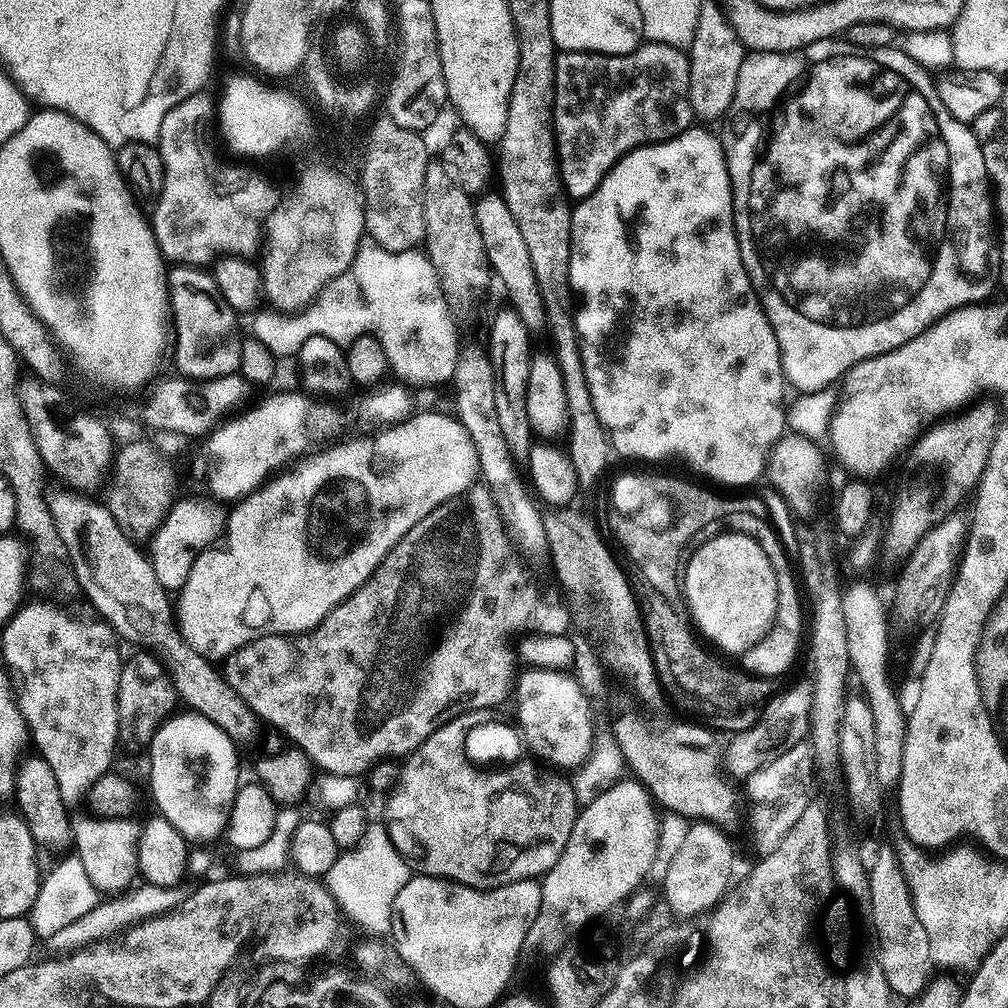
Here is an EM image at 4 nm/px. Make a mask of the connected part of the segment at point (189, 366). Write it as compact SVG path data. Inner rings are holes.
M200 266L168 268L168 307L174 333L176 368L186 380L213 380L240 371L242 333L238 314L222 298L215 275Z

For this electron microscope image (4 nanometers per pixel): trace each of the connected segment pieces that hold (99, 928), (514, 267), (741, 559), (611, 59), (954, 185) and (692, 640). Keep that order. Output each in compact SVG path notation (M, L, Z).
M182 883L174 887L160 887L153 884L139 885L131 889L128 893L121 896L114 896L100 901L94 909L87 914L82 914L75 922L70 922L64 929L58 930L46 938L46 944L54 951L54 954L66 954L73 951L95 945L96 943L116 933L119 935L122 931L132 927L132 925L148 919L152 916L160 915L164 912L171 912L179 907L191 896L192 888L189 883Z
M488 190L475 201L478 234L482 234L482 246L486 250L489 269L500 275L504 283L504 292L508 295L507 303L519 314L529 333L543 333L547 325L542 294L538 292L538 278L534 278L534 266L530 266L530 250L526 250L526 238L518 230L518 222L506 206L503 195Z
M725 530L712 540L704 540L687 557L682 577L682 591L686 608L692 611L691 623L698 629L699 635L705 641L713 640L722 651L733 654L750 650L767 635L778 614L779 608L776 607L781 607L782 604L778 598L778 582L774 574L774 566L770 558L766 558L762 546L758 546L758 542L754 542L754 538L747 537L746 534Z
M641 43L639 48L621 56L607 56L601 52L560 52L556 57L556 89L552 103L552 129L556 132L556 163L560 166L560 182L563 191L569 197L583 198L589 196L602 182L605 174L623 158L627 152L633 152L642 144L660 144L663 140L682 134L693 127L692 103L690 102L690 66L688 52L669 44Z
M833 38L833 39L831 39L831 40L819 40L819 41L818 41L818 42L814 42L814 43L813 43L813 44L811 44L811 45L810 45L810 46L806 46L806 47L805 47L805 48L799 48L799 49L798 49L798 50L794 50L794 51L793 51L793 52L752 52L752 53L751 53L751 54L748 54L748 55L745 55L745 57L744 57L744 61L743 61L743 62L742 62L742 70L738 70L738 82L737 82L737 83L736 83L736 89L735 89L735 90L734 90L734 98L733 98L733 99L732 99L732 104L731 104L731 106L730 106L730 107L729 107L729 108L728 108L728 114L727 114L727 117L726 117L726 119L725 119L725 120L724 120L724 121L723 121L723 124L724 124L724 123L725 123L725 124L724 124L724 132L723 132L723 131L722 131L722 143L723 143L723 146L724 146L724 157L725 157L725 158L726 158L726 166L727 166L727 167L728 167L728 173L729 173L729 174L730 174L730 182L731 182L731 183L732 183L732 213L733 213L733 214L734 214L734 226L735 226L735 227L736 227L736 237L737 237L737 238L738 238L738 250L739 250L739 251L740 251L740 253L741 253L741 254L742 254L742 262L743 262L743 263L744 263L744 265L745 265L745 266L746 266L746 274L747 274L747 275L748 275L748 277L749 277L749 278L750 278L750 282L751 282L751 283L752 283L752 285L753 285L753 286L754 286L754 290L755 290L755 291L756 291L756 296L757 296L757 297L758 297L758 298L759 298L759 300L760 300L760 305L761 305L761 306L762 306L762 310L763 310L763 311L764 311L764 313L765 313L765 314L766 314L766 318L767 318L767 319L768 319L768 321L769 321L769 322L770 322L770 326L771 326L771 327L772 327L772 329L773 329L773 330L774 330L774 334L775 334L775 335L776 335L776 337L777 337L777 338L778 338L778 350L779 350L779 351L780 351L780 361L781 361L781 362L782 362L782 366L783 366L783 367L784 367L784 379L785 379L785 381L787 381L787 383L788 383L788 384L789 384L789 385L791 385L791 387L792 387L792 384L793 384L793 386L794 386L794 387L796 387L796 389L795 389L795 391L796 391L796 392L797 392L797 393L802 393L802 392L817 392L817 391L818 391L818 390L822 390L822 389L823 389L823 388L832 388L832 387L833 387L833 385L835 385L835 383L834 383L834 382L835 382L835 380L836 380L836 383L837 383L837 382L840 382L840 381L843 381L843 378L844 378L844 376L845 376L845 374L846 374L846 373L848 373L848 371L849 371L849 370L850 370L850 369L852 369L852 368L853 368L853 367L854 367L854 365L855 365L855 364L857 364L857 363L858 363L858 362L862 362L862 361L863 361L863 360L865 360L865 359L866 359L866 358L874 358L874 357L875 357L875 356L877 356L877 355L878 355L878 354L886 354L886 353L887 353L887 352L889 352L889 351L890 351L890 350L894 350L894 349L895 349L895 348L897 348L897 347L898 347L898 346L902 346L902 345L903 345L903 344L905 344L905 343L906 343L906 342L910 342L910 338L914 338L914 337L915 337L915 336L917 336L917 335L918 335L918 334L922 334L922 330L926 330L926 329L927 329L927 328L928 328L928 327L929 327L929 326L931 326L931 324L933 324L933 323L934 323L934 322L938 322L938 321L939 321L939 320L941 320L941 318L942 318L942 317L943 317L943 316L945 316L945 315L946 315L946 314L950 314L950 313L951 313L951 312L953 312L953 311L954 311L954 309L956 309L956 308L964 308L964 307L966 307L966 305L968 305L968 304L979 304L979 303L981 303L981 302L984 302L984 301L987 301L987 300L988 300L988 299L989 299L989 297L991 297L991 296L988 296L988 295L990 295L990 294L991 294L991 292L992 292L992 291L994 291L994 290L995 290L995 291L997 291L997 288L998 288L998 277L999 277L999 274L1000 274L1000 250L999 250L999 247L998 247L998 240L997 240L997 237L996 237L996 236L995 236L995 235L994 235L994 192L993 192L993 189L992 189L992 188L991 188L991 187L990 187L990 181L989 181L989 178L988 178L988 171L987 171L987 170L986 170L986 162L985 162L985 161L984 161L984 159L983 159L983 158L982 158L982 150L981 150L981 149L980 149L980 141L981 141L981 137L980 137L980 136L979 136L979 135L977 135L977 136L975 136L975 134L974 134L974 133L972 133L972 132L971 132L971 131L972 131L972 130L973 130L973 129L972 129L972 128L971 128L971 127L969 127L969 125L967 125L967 124L963 124L963 123L962 123L962 122L958 122L958 118L954 118L954 116L953 116L953 114L950 114L950 112L949 112L949 110L948 110L948 109L947 109L947 108L946 108L946 106L944 106L944 105L943 105L943 104L942 104L942 99L941 99L941 98L939 98L939 90L938 90L938 88L937 88L937 81L936 81L936 80L935 80L935 79L934 79L934 78L933 78L933 80L932 80L932 76L933 76L933 73L932 73L932 72L931 72L931 71L929 71L929 69L926 69L926 68L924 68L924 67L923 67L923 66L921 66L921 65L920 65L920 64L919 64L919 63L918 63L918 62L914 62L914 58L910 58L910 57L909 57L909 56L907 56L907 55L906 55L906 54L905 54L905 53L904 53L904 51L903 51L903 50L901 50L901 49L900 49L900 48L899 48L899 47L896 47L896 48L895 48L895 46L889 46L889 47L887 47L887 48L860 48L860 47L859 47L859 46L858 46L858 45L856 45L856 44L852 44L852 43L851 43L851 42L849 42L849 40L848 40L848 39L847 39L847 38Z
M640 582L635 585L634 591L644 616L644 629L652 651L652 661L667 699L672 701L680 696L681 706L693 712L697 716L693 717L701 725L717 733L735 734L754 726L758 704L756 708L756 692L752 687L758 684L757 677L736 666L727 668L722 661L715 660L703 648L705 645L698 639L693 625L685 617L685 621L680 617L681 609L670 606L670 602L666 602L666 598L662 598L654 586Z

